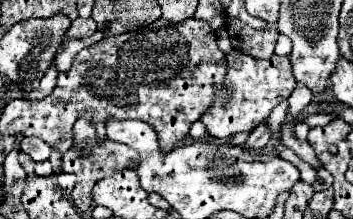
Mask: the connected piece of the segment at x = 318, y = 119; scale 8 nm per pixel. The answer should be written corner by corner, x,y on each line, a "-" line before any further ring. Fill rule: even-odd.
319,112
319,114
311,114
311,116
307,116
307,120
305,120
305,122
307,122
309,126
313,126
313,128
315,128
315,126
325,126
325,124
329,124
329,122
331,122
331,120
335,120
335,118
337,118
335,114

